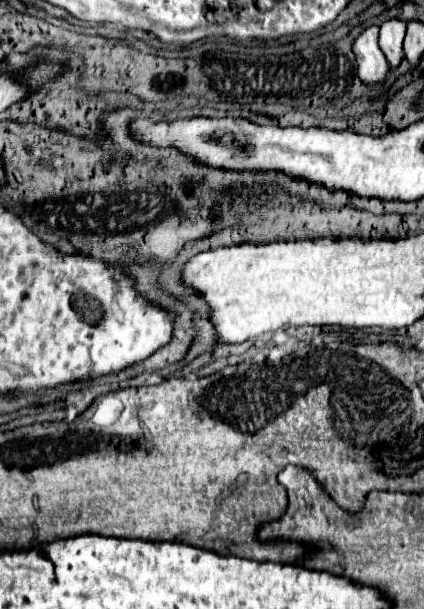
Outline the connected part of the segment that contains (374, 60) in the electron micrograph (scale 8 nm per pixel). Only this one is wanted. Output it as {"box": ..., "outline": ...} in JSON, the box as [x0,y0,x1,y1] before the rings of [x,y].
{"box":[353,25,389,83],"outline":[[[371,25],[353,41],[353,53],[359,67],[359,77],[365,83],[381,83],[389,71],[389,63],[377,43],[379,27]]]}

